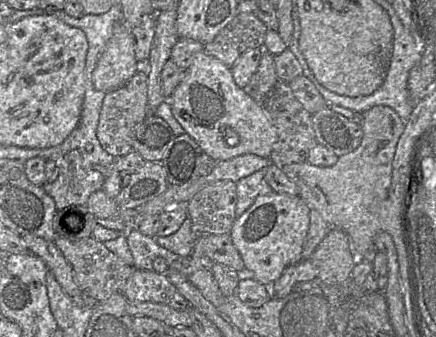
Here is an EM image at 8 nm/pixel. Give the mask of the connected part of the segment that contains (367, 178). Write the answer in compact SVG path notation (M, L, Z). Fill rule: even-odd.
M382 105L357 115L363 130L363 138L357 149L340 156L337 163L330 167L302 162L285 165L281 170L297 186L299 196L310 210L320 213L329 229L338 228L346 233L354 265L362 259L374 261L374 237L377 233L385 231L392 236L398 253L400 284L404 295L404 282L407 274L410 276L403 227L408 181L406 186L392 183L392 163L407 120L403 120L392 108Z

